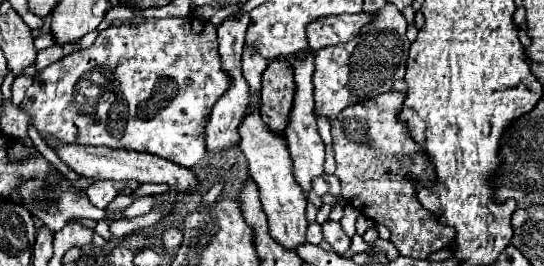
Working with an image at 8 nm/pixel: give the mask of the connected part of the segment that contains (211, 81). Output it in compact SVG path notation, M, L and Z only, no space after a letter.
M194 16L148 18L138 26L110 26L98 34L90 48L72 52L44 70L38 70L18 110L30 116L30 126L34 126L44 140L54 138L60 144L150 152L192 168L206 154L204 126L210 110L228 88L230 74L222 70L216 26L212 26L210 20Z

